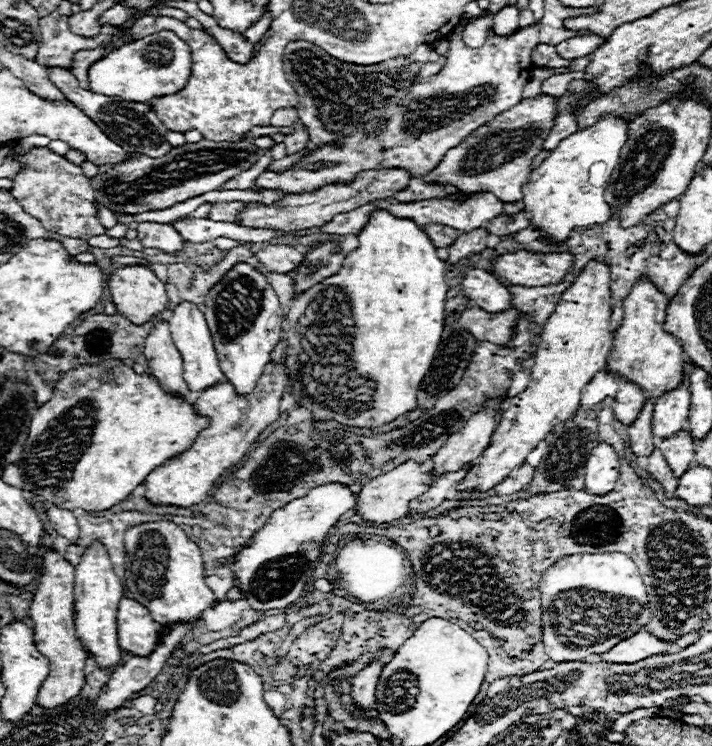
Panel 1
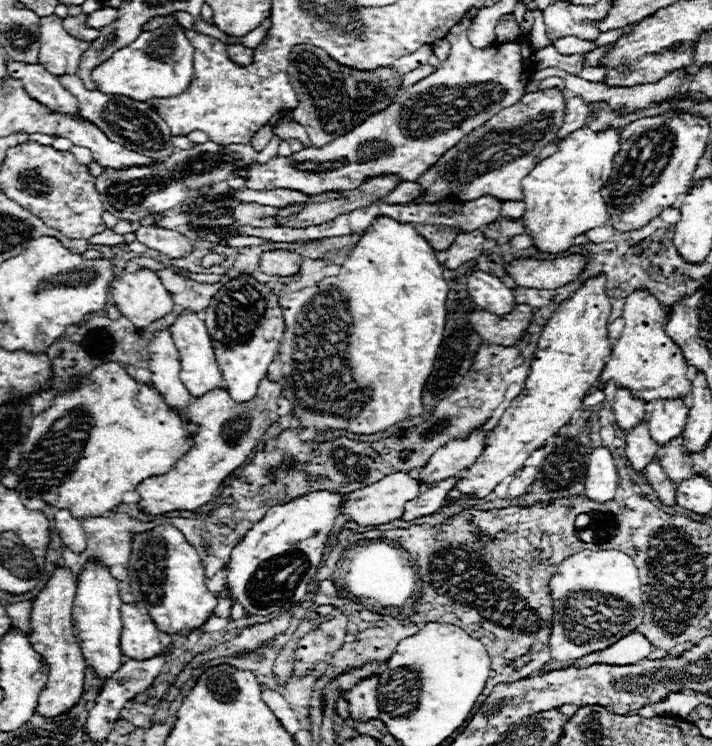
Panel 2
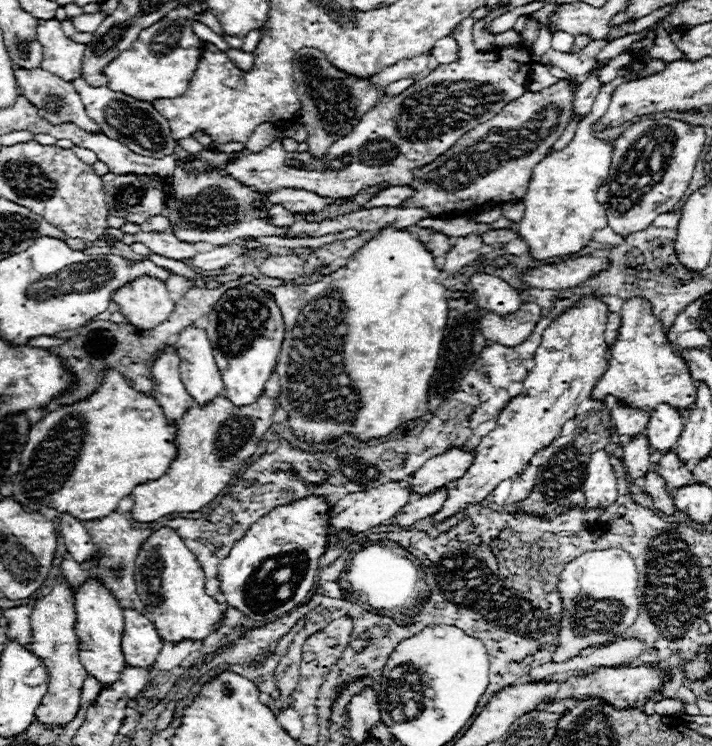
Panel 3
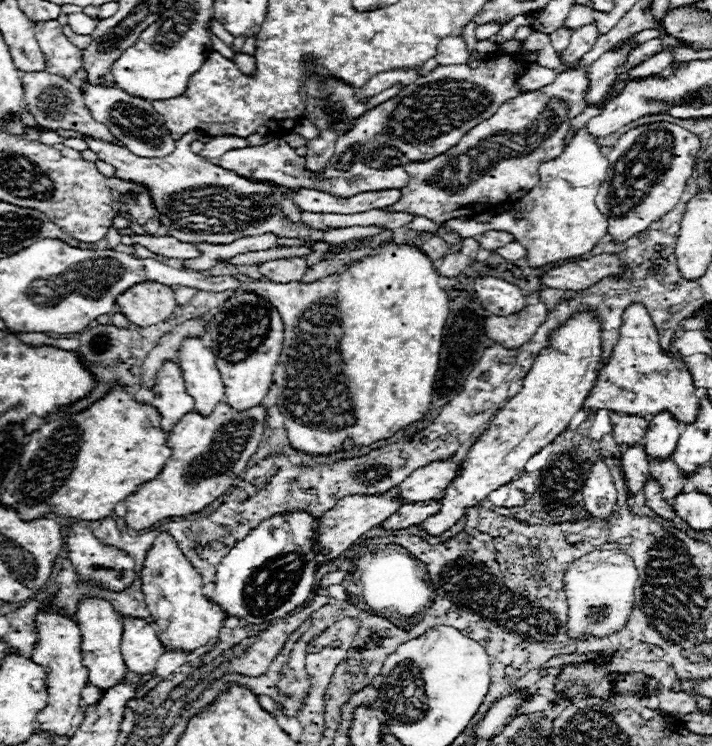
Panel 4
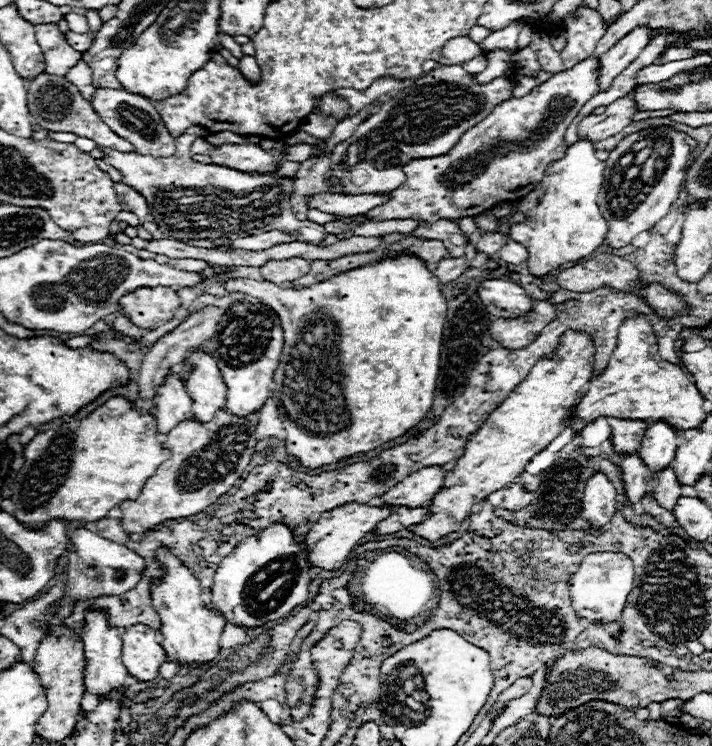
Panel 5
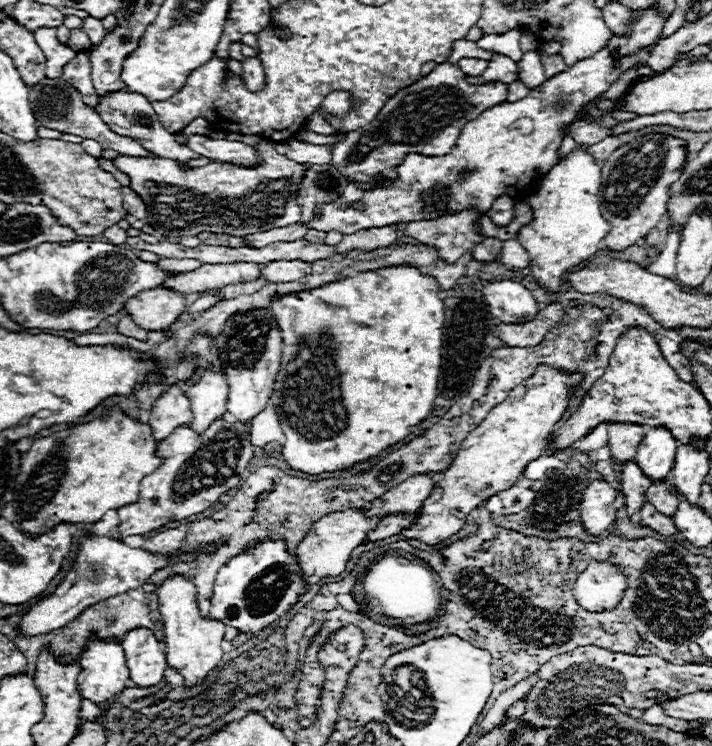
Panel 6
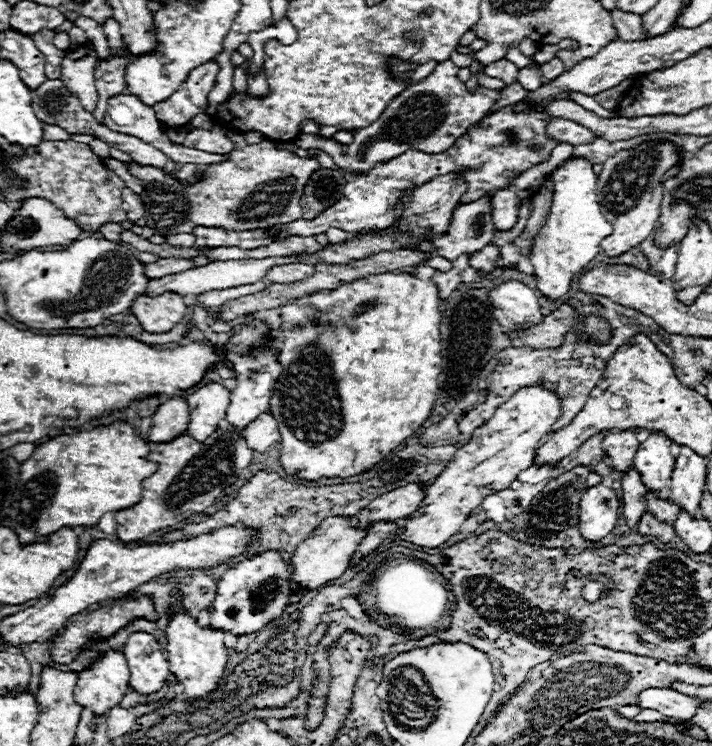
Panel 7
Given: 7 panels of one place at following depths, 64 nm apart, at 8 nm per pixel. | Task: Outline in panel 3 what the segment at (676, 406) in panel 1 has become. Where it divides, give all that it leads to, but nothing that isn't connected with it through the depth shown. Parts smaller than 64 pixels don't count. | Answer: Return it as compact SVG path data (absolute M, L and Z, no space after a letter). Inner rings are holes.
M660 404L650 412L650 422L646 426L646 438L650 446L658 452L668 452L676 448L676 442L682 434L686 418L668 404Z

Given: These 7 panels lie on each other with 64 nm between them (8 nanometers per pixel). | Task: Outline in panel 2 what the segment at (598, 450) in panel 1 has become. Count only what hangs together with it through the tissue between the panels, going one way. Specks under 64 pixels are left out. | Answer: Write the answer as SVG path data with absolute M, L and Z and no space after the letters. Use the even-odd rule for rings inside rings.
M604 446L596 448L590 454L590 460L586 466L586 482L584 482L586 492L584 494L590 500L598 500L598 502L614 500L616 484L618 484L618 476L616 476L612 452Z

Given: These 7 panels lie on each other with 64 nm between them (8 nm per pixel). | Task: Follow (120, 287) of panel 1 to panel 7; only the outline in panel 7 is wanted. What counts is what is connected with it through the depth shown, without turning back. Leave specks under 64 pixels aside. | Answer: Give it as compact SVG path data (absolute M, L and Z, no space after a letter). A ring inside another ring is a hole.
M164 292L162 296L138 296L130 312L138 318L146 332L162 334L172 330L186 316L186 302L174 292Z

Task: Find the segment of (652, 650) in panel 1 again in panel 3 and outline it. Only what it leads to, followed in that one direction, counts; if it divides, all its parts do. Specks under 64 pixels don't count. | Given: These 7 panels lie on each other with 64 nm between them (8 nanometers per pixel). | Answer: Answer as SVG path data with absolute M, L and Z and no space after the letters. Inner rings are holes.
M618 640L618 642L610 644L610 646L602 646L602 648L596 648L596 650L588 650L586 654L574 656L574 658L570 658L566 662L560 662L560 664L548 662L544 666L538 666L538 668L530 670L528 682L544 680L546 676L552 676L552 674L588 672L590 668L598 668L598 666L616 666L620 662L634 660L642 652L644 652L642 642L638 642L638 640Z

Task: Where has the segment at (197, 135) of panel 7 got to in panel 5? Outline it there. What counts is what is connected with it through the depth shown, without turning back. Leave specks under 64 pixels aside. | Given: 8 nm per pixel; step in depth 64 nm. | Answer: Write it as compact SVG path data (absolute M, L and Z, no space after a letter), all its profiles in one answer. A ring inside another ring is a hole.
M196 138L190 146L190 152L208 154L212 156L212 162L242 172L272 172L278 160L280 174L284 176L296 176L300 168L298 162L290 162L282 156L282 142L276 142L272 152L264 152L258 144L222 144L216 148L204 138Z

